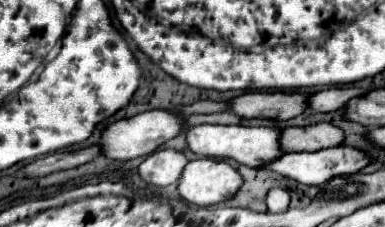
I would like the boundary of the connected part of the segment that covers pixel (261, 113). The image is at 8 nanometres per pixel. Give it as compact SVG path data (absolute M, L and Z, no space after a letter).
M248 92L232 98L230 112L238 118L252 120L290 120L306 110L304 94L284 94L284 92Z

